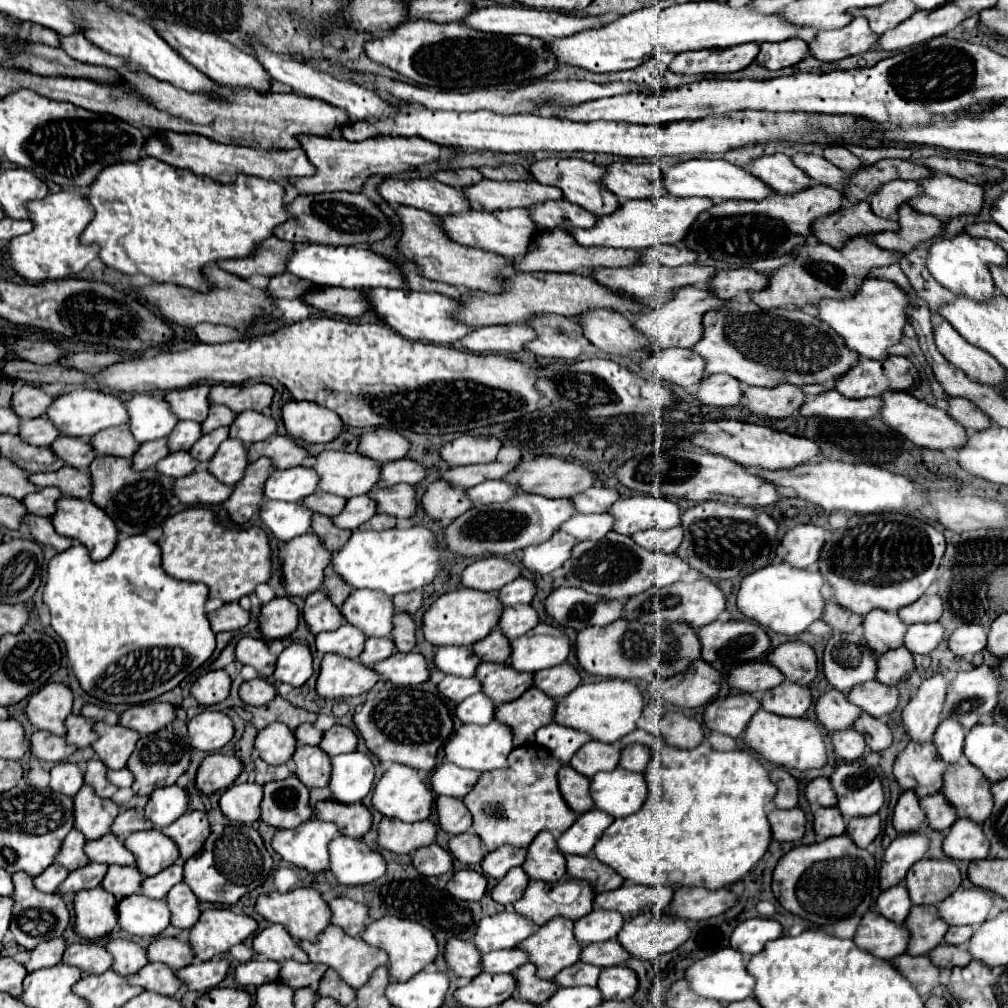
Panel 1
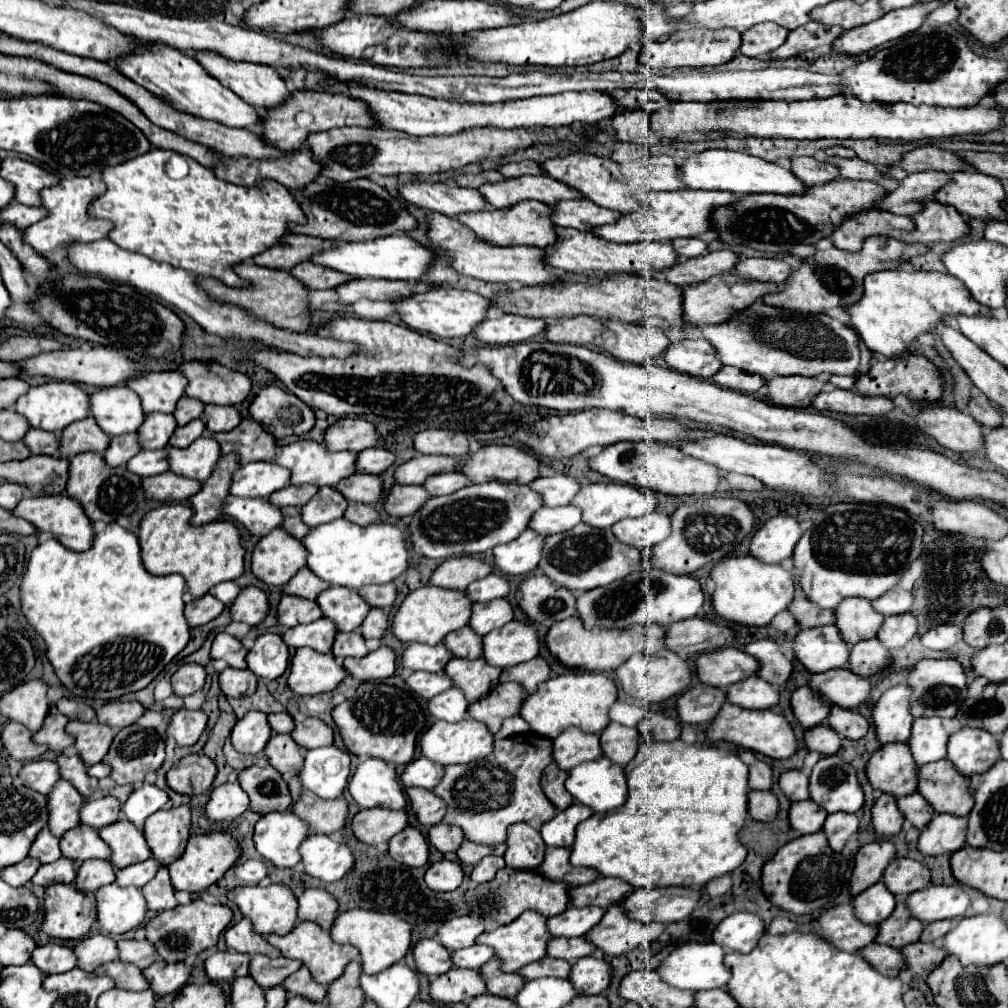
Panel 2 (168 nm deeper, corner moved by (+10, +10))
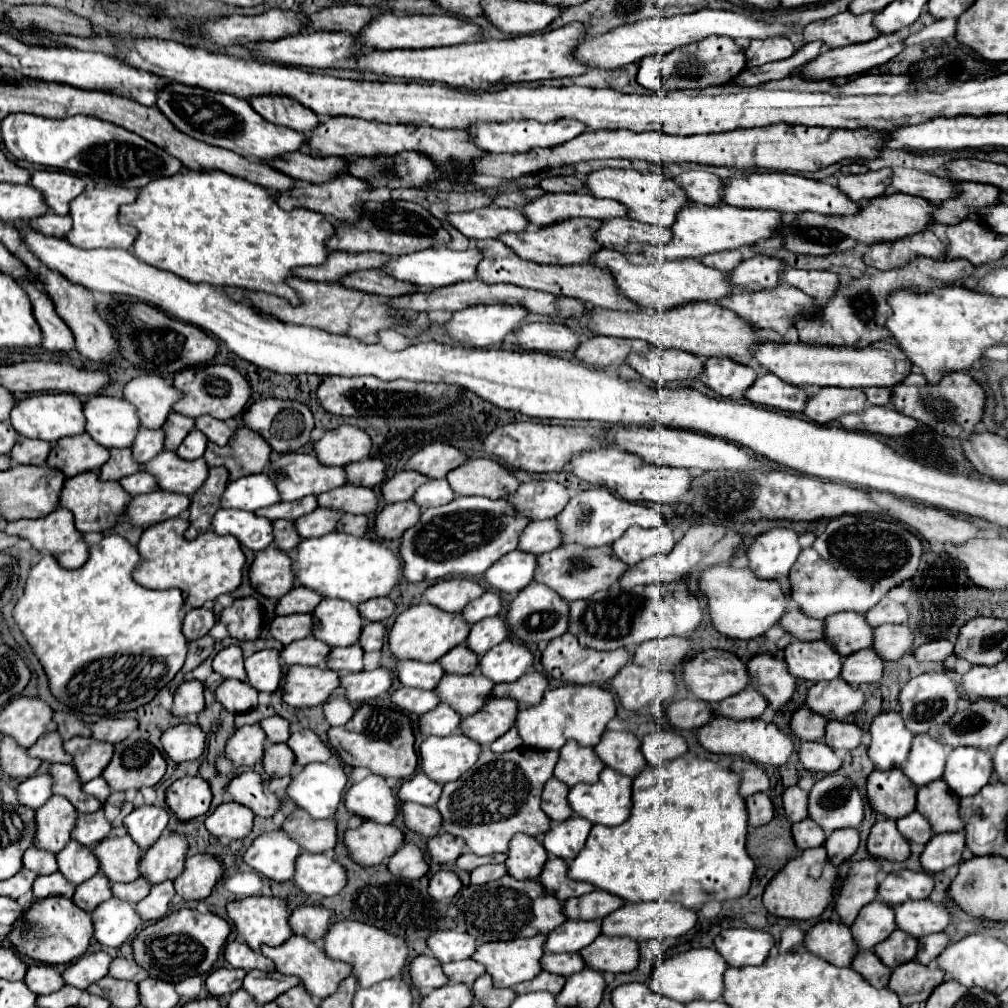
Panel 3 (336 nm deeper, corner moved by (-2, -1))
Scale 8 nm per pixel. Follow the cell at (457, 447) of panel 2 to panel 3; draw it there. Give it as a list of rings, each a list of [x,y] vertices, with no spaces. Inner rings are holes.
[[[430,443],[408,459],[406,469],[418,471],[430,479],[442,479],[446,477],[448,471],[462,465],[464,461],[466,461],[466,455],[456,447],[446,443]]]

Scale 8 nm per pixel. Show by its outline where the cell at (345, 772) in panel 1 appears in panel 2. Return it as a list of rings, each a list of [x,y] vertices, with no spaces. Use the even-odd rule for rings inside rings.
[[[336,746],[308,750],[300,782],[322,798],[340,798],[350,776],[350,754]]]

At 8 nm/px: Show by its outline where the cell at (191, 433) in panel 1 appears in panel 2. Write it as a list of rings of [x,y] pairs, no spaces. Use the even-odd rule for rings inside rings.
[[[152,412],[146,418],[146,424],[142,424],[142,428],[138,430],[140,440],[142,440],[142,448],[148,448],[148,450],[164,448],[176,428],[178,428],[178,424],[172,414]]]

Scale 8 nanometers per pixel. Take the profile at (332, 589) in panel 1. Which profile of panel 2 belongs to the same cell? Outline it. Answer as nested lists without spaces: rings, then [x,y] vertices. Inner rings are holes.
[[[302,568],[284,588],[284,594],[296,594],[302,598],[310,598],[316,600],[320,596],[320,592],[324,592],[330,584],[326,584],[324,580],[320,580],[310,568]]]

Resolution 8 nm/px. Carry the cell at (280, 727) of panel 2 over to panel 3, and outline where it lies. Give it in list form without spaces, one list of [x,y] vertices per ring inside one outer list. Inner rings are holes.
[[[278,715],[262,719],[258,725],[262,727],[262,731],[266,733],[266,739],[270,743],[284,743],[290,737],[290,723]]]

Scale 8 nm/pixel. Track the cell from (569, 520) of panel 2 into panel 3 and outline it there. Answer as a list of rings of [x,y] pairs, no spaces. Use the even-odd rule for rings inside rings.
[[[554,519],[528,523],[526,529],[520,533],[518,549],[532,555],[542,555],[552,549],[556,549],[562,543],[562,533],[558,531],[558,525]]]

